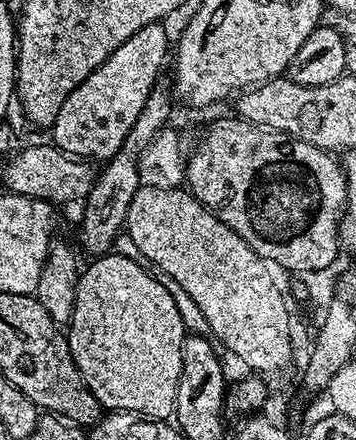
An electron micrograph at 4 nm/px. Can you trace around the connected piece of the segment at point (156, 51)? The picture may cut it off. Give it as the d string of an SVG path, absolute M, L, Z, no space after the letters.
M152 22L140 28L136 36L128 36L128 40L124 40L124 44L120 44L104 64L100 64L100 68L91 72L72 91L68 100L64 100L64 108L60 108L60 116L56 116L54 121L53 145L79 160L95 158L98 164L102 164L113 158L159 81L162 65L165 62L167 65L172 38L166 35L164 27Z

